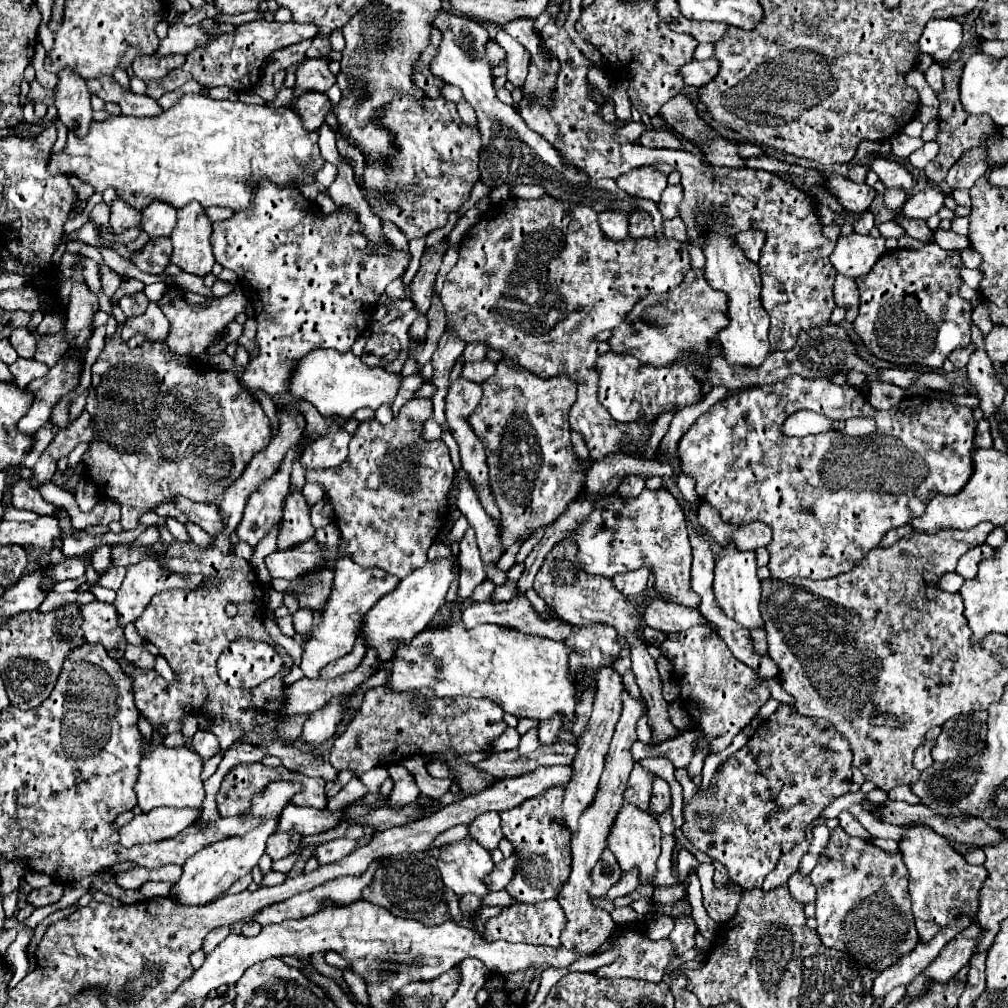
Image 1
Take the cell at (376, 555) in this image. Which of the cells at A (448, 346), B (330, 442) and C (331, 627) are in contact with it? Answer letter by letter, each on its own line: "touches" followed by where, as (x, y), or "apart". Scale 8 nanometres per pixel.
A: touches (433, 407)
B: touches (336, 466)
C: touches (370, 566)

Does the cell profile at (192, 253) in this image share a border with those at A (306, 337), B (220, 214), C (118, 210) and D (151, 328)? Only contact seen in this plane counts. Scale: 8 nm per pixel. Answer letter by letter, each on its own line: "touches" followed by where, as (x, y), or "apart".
A: touches (212, 244)
B: touches (208, 216)
C: apart
D: apart

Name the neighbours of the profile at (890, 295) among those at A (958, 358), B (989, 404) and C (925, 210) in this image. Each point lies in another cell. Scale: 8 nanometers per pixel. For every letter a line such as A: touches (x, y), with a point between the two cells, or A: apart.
A: touches (957, 349)
B: touches (970, 333)
C: apart

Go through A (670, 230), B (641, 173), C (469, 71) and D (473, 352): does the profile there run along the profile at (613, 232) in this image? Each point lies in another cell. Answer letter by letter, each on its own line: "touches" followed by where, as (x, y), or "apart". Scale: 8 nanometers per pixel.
A: apart
B: apart
C: touches (614, 210)
D: apart

